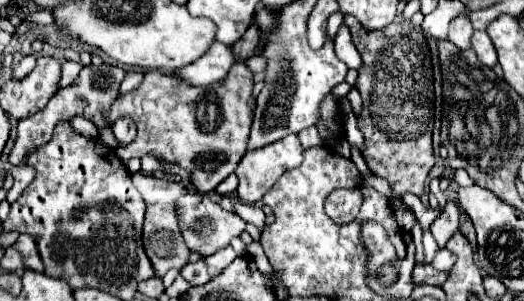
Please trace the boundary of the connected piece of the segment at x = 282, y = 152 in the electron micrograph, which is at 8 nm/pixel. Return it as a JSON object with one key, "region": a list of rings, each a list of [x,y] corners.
{"region":[[[287,135],[283,139],[279,139],[279,143],[269,143],[267,147],[259,147],[259,151],[247,151],[243,155],[243,159],[239,161],[235,173],[239,177],[239,187],[237,187],[237,193],[239,197],[245,201],[245,203],[257,203],[261,201],[261,197],[269,191],[269,187],[275,185],[275,181],[287,171],[287,169],[293,169],[293,167],[299,167],[303,157],[301,157],[301,143],[297,139],[297,135]]]}

